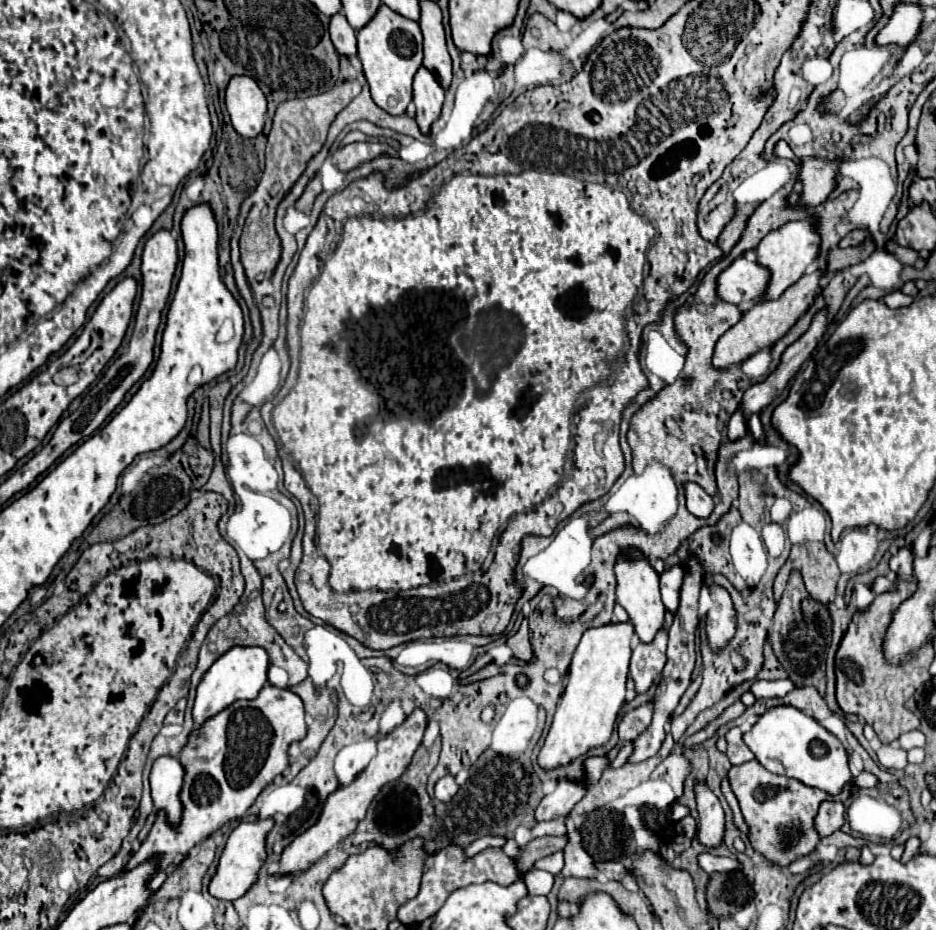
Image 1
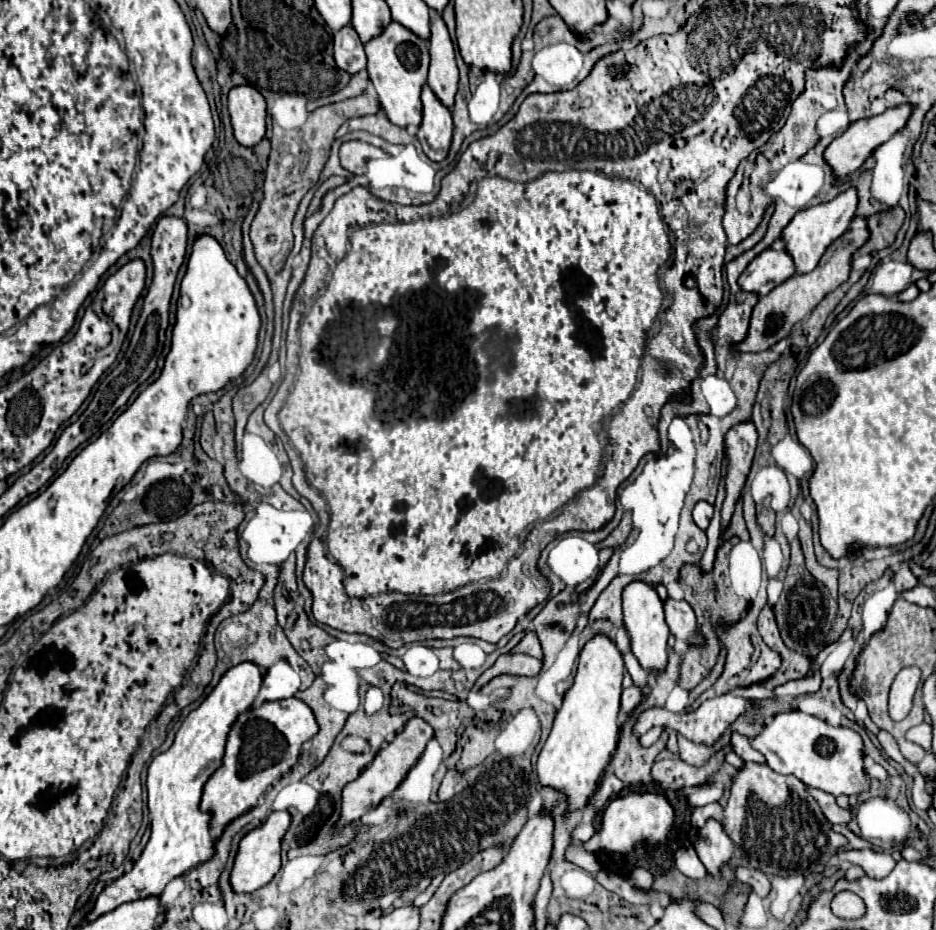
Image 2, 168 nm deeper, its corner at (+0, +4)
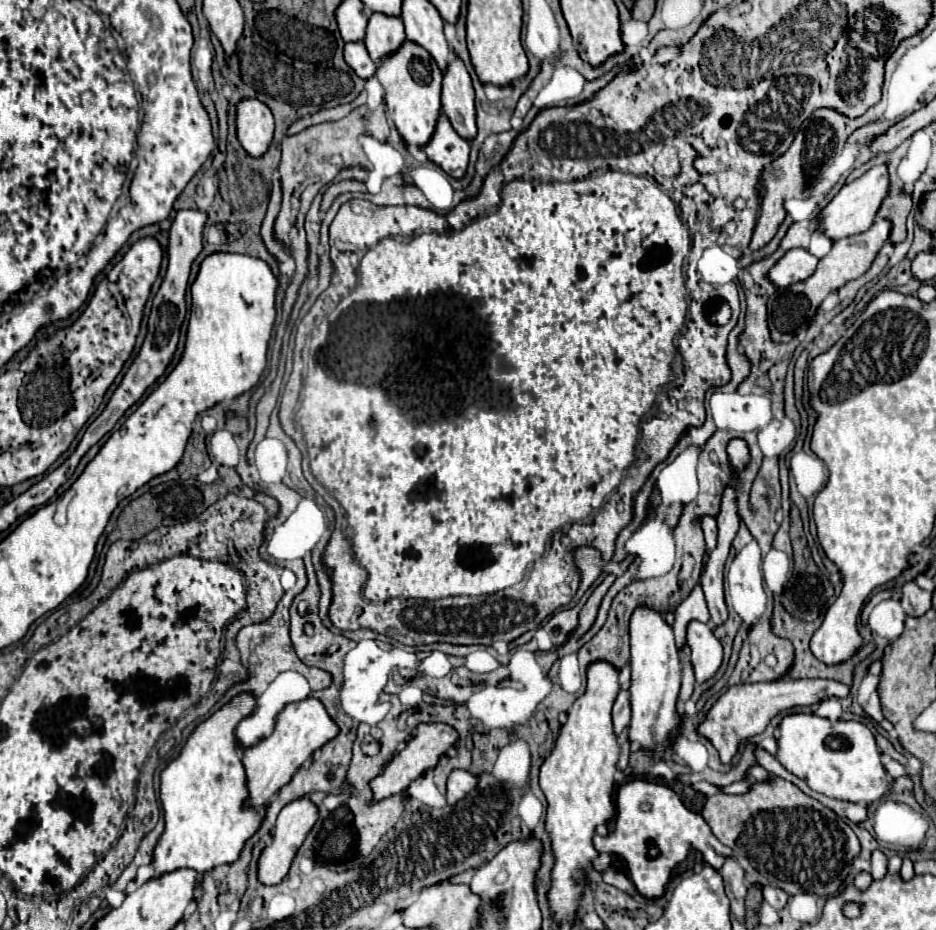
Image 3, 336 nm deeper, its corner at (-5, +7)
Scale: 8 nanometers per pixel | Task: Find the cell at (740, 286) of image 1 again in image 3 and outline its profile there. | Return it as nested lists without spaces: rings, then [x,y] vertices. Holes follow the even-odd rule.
[[[790,249],[768,271],[768,279],[776,287],[790,287],[792,283],[808,279],[814,273],[816,263],[818,263],[818,257],[814,257],[806,249]]]

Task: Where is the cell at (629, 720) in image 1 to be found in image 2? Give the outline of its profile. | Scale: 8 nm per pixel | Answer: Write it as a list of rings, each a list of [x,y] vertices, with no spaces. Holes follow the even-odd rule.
[[[721,694],[717,698],[711,698],[711,700],[703,702],[697,710],[687,712],[687,714],[673,714],[673,712],[669,712],[665,708],[651,708],[651,710],[641,712],[641,716],[639,716],[637,724],[635,724],[635,732],[645,734],[653,726],[671,726],[671,728],[675,728],[679,734],[683,734],[685,738],[689,738],[695,744],[713,746],[723,736],[723,732],[737,720],[737,716],[749,712],[751,708],[753,708],[751,700],[741,698],[741,696],[733,696],[733,694]]]

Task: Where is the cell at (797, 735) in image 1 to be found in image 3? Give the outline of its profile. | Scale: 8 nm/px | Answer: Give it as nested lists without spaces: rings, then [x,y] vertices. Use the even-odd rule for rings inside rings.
[[[788,713],[780,723],[780,739],[778,739],[776,759],[792,775],[804,779],[810,789],[820,791],[820,793],[834,797],[834,799],[840,799],[840,801],[872,803],[872,801],[878,801],[888,789],[886,771],[880,763],[880,753],[878,753],[874,735],[866,725],[862,725],[858,721],[836,721],[836,723],[832,723],[832,721],[822,719],[814,713]]]

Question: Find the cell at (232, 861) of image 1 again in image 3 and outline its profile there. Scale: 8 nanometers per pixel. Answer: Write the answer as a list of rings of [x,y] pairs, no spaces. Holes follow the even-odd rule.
[[[308,797],[296,799],[296,801],[292,801],[292,805],[286,805],[280,811],[280,815],[276,819],[276,825],[274,825],[274,833],[272,833],[274,835],[272,843],[268,847],[264,847],[260,857],[258,857],[258,881],[262,885],[276,885],[276,883],[280,883],[286,877],[298,847],[302,845],[304,837],[308,835],[308,831],[316,823],[316,819],[318,819],[318,809]]]

